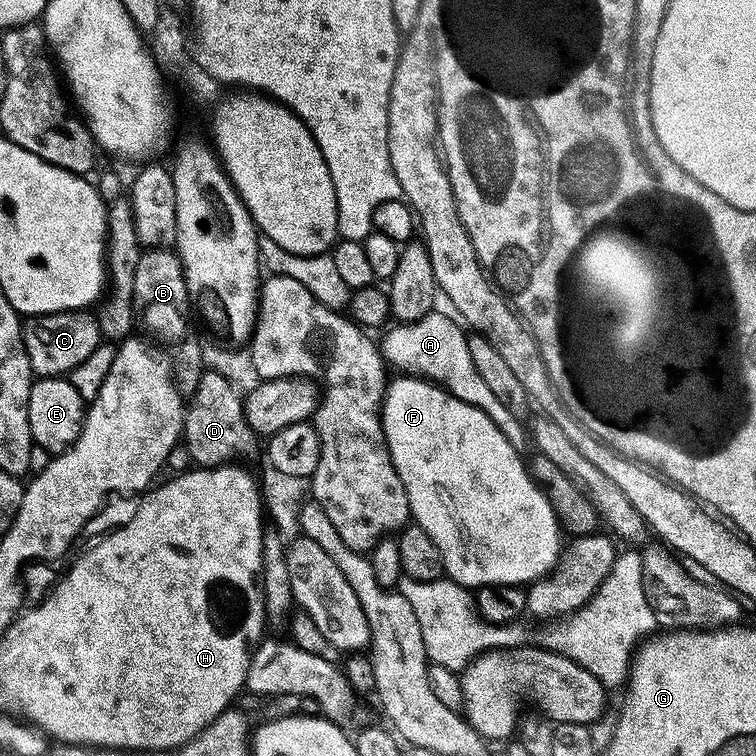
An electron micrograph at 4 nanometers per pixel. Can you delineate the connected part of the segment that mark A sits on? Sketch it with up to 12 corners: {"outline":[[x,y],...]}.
{"outline":[[435,310],[382,340],[397,373],[482,410],[522,454],[529,429],[470,358],[469,333]]}

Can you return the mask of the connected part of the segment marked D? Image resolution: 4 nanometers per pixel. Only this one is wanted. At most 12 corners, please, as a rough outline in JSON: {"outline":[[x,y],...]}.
{"outline":[[205,371],[183,447],[218,468],[261,451],[245,397]]}

